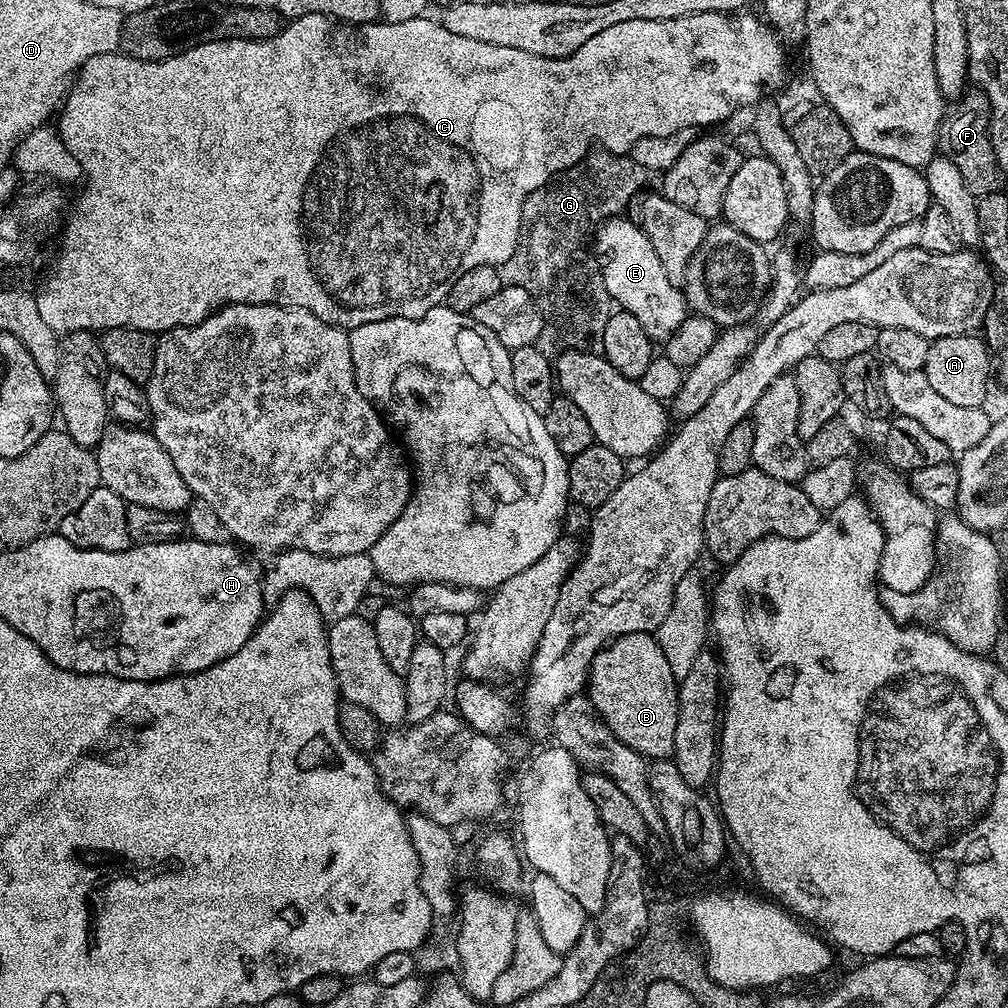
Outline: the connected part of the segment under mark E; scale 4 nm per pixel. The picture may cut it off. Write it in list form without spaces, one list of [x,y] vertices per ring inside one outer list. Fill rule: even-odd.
[[[627,218],[605,220],[594,233],[594,256],[605,293],[612,295],[623,311],[634,314],[653,341],[663,342],[675,334],[690,314],[688,302],[681,285],[670,282],[654,246],[650,246],[646,234],[635,222]]]

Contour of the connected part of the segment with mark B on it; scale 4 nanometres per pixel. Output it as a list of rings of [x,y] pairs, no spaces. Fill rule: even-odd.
[[[634,632],[619,636],[605,645],[593,658],[590,675],[586,681],[586,692],[597,714],[608,729],[630,746],[639,756],[649,761],[667,760],[674,750],[674,729],[678,727],[678,682],[662,646],[651,632]]]

